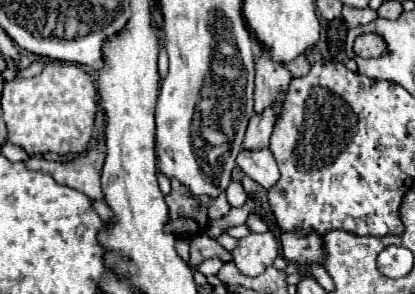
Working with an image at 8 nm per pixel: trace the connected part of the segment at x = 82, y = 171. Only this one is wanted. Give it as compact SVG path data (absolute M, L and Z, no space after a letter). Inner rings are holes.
M101 137L91 151L85 151L71 161L47 161L39 157L27 159L27 167L33 171L45 171L53 175L53 179L61 185L73 187L89 195L95 201L105 201L101 189L101 169L105 163L105 139Z

